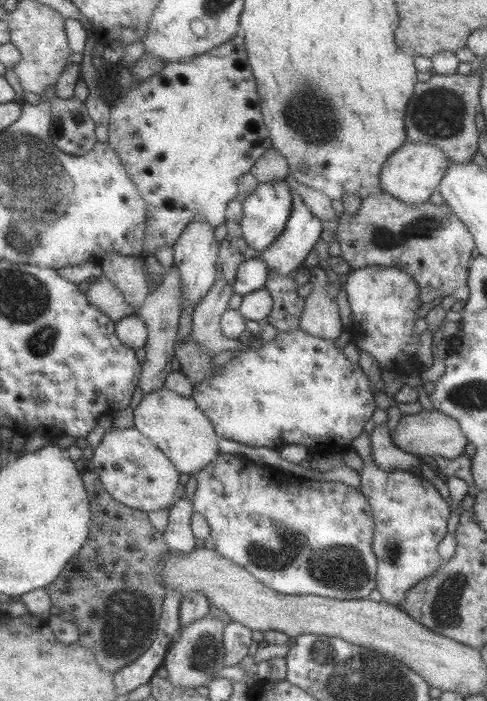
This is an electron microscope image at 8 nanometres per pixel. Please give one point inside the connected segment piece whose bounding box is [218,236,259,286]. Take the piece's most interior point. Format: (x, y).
(231, 252)

